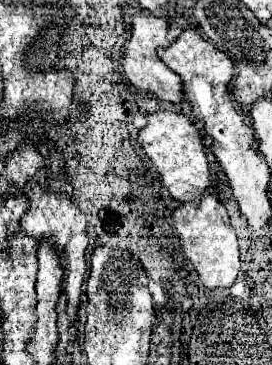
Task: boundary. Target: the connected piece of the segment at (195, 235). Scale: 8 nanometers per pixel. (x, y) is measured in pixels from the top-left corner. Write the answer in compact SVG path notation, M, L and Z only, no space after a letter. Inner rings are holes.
M204 195L198 207L194 203L180 205L174 211L172 219L174 219L174 227L180 235L182 249L186 253L186 257L192 261L192 265L196 267L200 281L208 289L230 287L240 273L240 253L238 253L238 239L230 225L226 207L216 197Z

